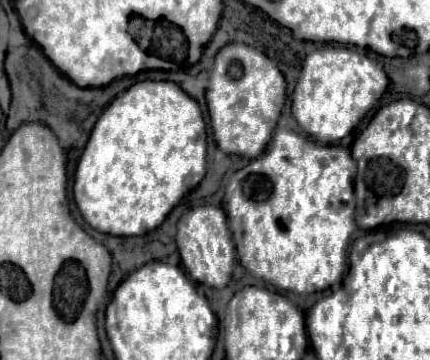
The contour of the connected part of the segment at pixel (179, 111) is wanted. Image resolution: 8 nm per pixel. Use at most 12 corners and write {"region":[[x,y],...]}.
{"region":[[170,81],[116,96],[74,176],[82,218],[158,228],[206,174],[206,124]]}

